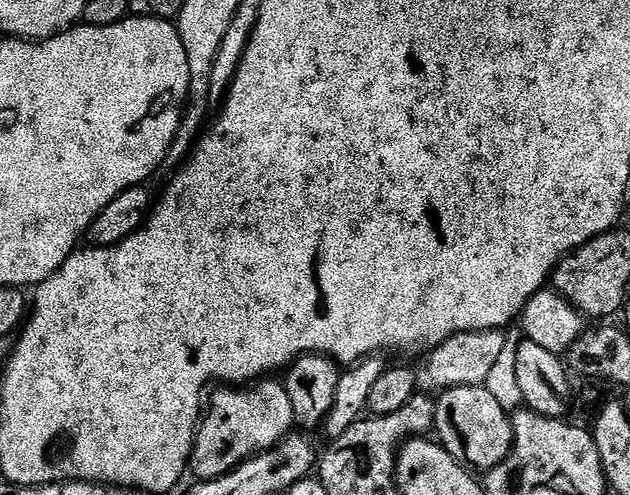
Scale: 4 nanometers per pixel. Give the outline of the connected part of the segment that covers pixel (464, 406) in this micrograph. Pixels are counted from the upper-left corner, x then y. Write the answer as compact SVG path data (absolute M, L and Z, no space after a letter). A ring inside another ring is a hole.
M484 385L449 387L441 390L436 399L434 435L440 446L448 450L450 457L477 472L487 473L506 461L506 457L512 452L512 415L498 405L497 399Z

